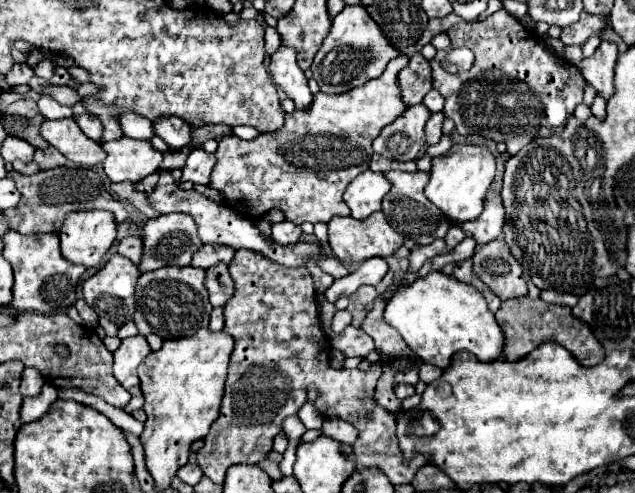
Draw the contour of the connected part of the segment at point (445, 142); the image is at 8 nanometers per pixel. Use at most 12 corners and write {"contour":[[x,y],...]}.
{"contour":[[452,135],[440,139],[438,145],[428,147],[430,157],[446,155],[452,149]]}

